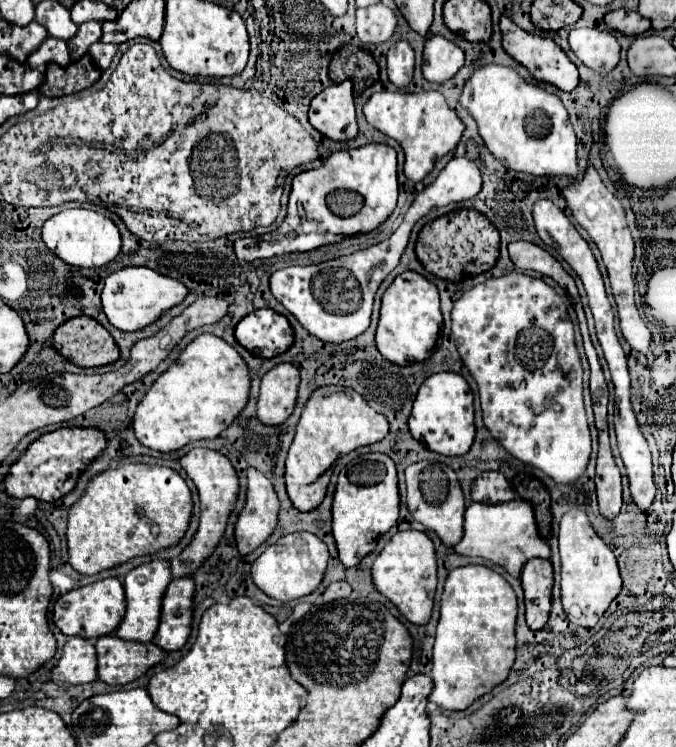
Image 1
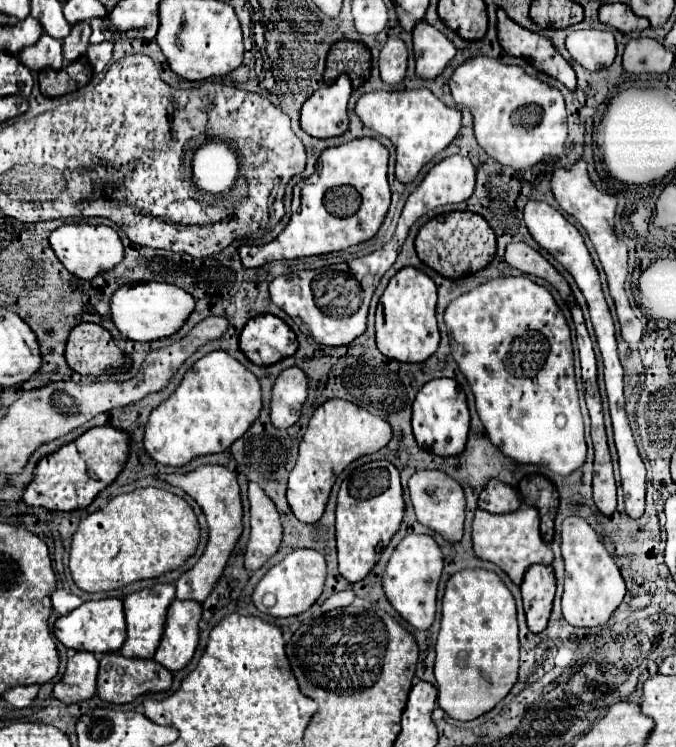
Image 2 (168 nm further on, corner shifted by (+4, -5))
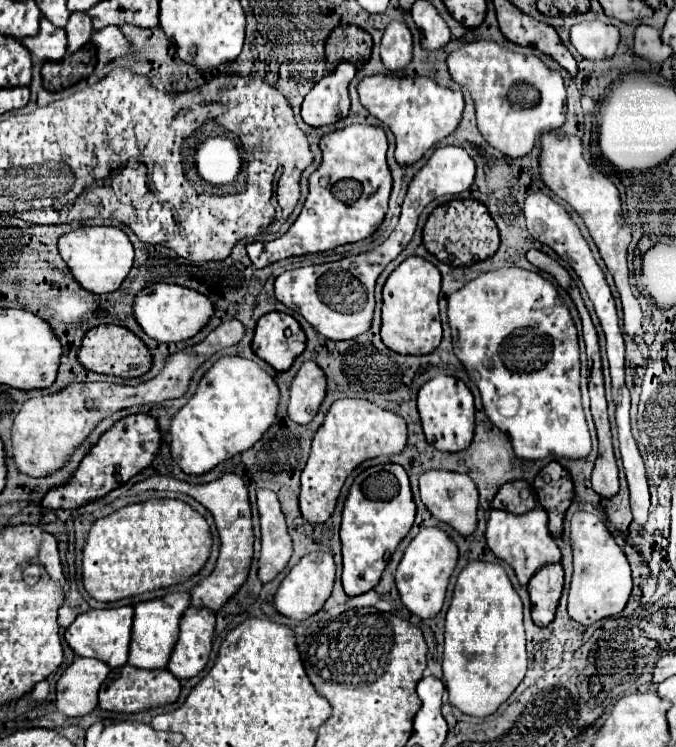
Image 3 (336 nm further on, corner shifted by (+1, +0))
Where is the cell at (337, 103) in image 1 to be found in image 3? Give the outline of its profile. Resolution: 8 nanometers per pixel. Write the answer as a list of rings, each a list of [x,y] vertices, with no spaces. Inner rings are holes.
[[[339,64],[331,74],[323,76],[305,96],[301,118],[309,126],[329,126],[349,114],[347,86],[355,76],[353,64]]]

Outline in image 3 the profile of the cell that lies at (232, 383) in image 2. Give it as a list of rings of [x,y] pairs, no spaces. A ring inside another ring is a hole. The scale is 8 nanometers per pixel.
[[[241,356],[219,358],[199,380],[189,402],[171,418],[169,450],[173,462],[187,474],[203,474],[237,452],[251,448],[273,424],[277,402],[277,384],[253,360]]]

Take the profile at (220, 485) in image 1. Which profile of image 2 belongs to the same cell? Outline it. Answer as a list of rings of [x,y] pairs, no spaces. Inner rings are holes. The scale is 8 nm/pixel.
[[[204,465],[192,473],[186,473],[186,475],[166,475],[164,481],[174,485],[174,487],[180,487],[184,493],[188,493],[202,507],[206,521],[208,521],[210,539],[208,539],[208,547],[206,547],[204,555],[194,565],[194,569],[184,573],[176,583],[176,597],[178,599],[182,599],[182,601],[194,599],[198,603],[204,603],[206,597],[212,593],[214,585],[218,583],[218,579],[222,577],[224,567],[234,551],[234,545],[240,539],[242,529],[244,529],[238,481],[236,481],[236,475],[222,465]]]

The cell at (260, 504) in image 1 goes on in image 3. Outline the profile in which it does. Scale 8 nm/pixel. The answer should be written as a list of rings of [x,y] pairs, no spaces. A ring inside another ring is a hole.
[[[257,490],[257,508],[261,516],[259,580],[265,584],[273,580],[287,566],[293,548],[285,526],[285,516],[281,512],[275,492]]]

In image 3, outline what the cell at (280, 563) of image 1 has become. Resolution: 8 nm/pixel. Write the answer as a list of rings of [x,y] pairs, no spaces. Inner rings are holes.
[[[309,552],[283,578],[283,582],[279,584],[279,588],[273,596],[273,604],[279,614],[293,618],[293,620],[305,620],[323,608],[325,600],[329,598],[329,594],[333,590],[333,580],[335,580],[333,556],[327,552]]]

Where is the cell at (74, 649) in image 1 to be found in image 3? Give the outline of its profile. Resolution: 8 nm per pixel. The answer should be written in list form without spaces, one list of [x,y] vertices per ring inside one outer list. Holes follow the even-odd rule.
[[[75,656],[73,664],[61,674],[57,682],[57,710],[65,716],[83,716],[97,706],[97,692],[109,674],[109,666],[95,658]]]

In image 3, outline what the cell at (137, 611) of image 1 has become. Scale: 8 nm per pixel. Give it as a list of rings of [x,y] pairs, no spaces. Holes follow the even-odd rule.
[[[169,592],[163,598],[145,600],[135,604],[135,618],[133,618],[133,634],[129,646],[129,664],[137,668],[165,668],[171,656],[171,648],[175,646],[177,632],[179,632],[179,616],[183,616],[185,608],[189,608],[189,594],[187,592]]]

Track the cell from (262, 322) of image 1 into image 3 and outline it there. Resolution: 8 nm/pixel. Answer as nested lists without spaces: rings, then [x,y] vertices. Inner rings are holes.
[[[269,312],[259,318],[251,348],[261,360],[283,372],[305,350],[305,334],[293,316]]]

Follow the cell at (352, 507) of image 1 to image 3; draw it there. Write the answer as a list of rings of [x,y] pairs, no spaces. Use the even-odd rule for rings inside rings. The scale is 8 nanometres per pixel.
[[[393,462],[375,464],[363,470],[351,484],[343,506],[343,588],[347,596],[373,590],[397,544],[407,536],[415,518],[415,502],[407,472]]]

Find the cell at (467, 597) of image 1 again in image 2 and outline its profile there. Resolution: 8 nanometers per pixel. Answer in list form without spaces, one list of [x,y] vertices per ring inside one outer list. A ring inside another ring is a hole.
[[[464,569],[450,577],[442,601],[442,625],[436,643],[436,685],[438,685],[438,707],[442,707],[452,719],[472,721],[502,701],[514,683],[518,681],[518,623],[516,605],[510,589],[494,571],[486,569]]]

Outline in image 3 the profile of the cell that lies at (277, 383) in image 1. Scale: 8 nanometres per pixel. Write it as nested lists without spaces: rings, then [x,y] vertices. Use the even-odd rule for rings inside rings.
[[[303,362],[289,388],[287,416],[297,424],[309,424],[325,398],[325,374],[315,362]]]

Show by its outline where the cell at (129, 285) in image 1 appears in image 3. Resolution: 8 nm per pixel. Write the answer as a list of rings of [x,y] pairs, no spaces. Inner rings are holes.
[[[159,282],[155,286],[147,286],[141,292],[137,292],[133,316],[149,338],[157,342],[179,342],[195,336],[207,324],[207,320],[213,316],[213,304],[209,302],[207,296],[195,290]]]

